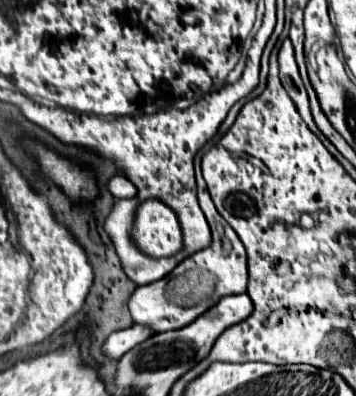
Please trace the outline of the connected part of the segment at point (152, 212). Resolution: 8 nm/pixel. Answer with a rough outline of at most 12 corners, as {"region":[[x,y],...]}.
{"region":[[161,201],[139,205],[133,239],[155,257],[183,245],[177,217]]}

